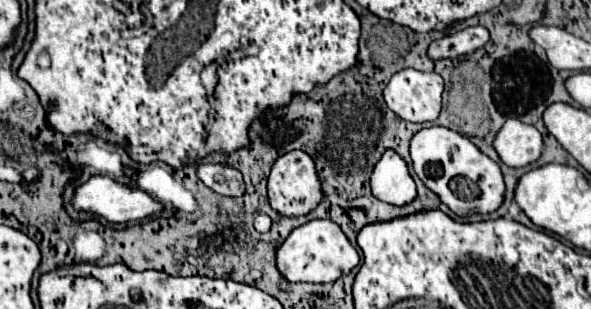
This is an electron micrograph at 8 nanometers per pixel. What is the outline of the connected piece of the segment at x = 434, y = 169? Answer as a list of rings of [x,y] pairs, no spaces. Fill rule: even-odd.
[[[423,127],[421,131],[417,131],[411,139],[411,161],[413,161],[413,169],[419,175],[419,179],[433,191],[439,195],[439,199],[457,215],[467,215],[467,213],[491,213],[495,211],[501,201],[503,201],[503,191],[505,191],[505,183],[503,183],[503,175],[501,169],[495,161],[491,161],[487,155],[483,155],[467,137],[447,129],[447,127]],[[463,175],[469,177],[473,183],[477,183],[477,187],[481,189],[481,195],[473,201],[461,201],[459,197],[455,197],[447,183],[449,179]]]

